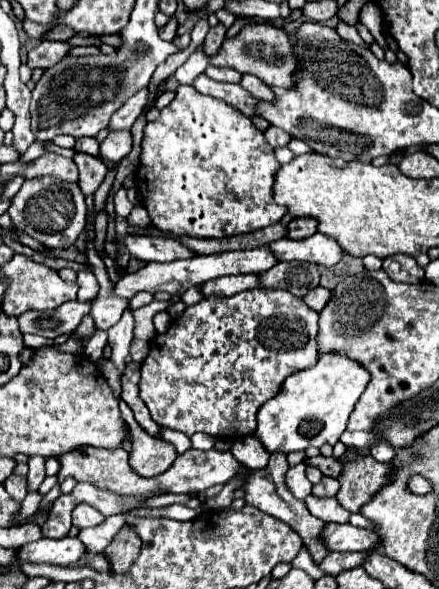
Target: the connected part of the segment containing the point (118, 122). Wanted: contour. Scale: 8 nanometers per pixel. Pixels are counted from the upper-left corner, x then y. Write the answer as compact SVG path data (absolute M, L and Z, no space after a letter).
M142 88L140 92L136 92L136 96L128 98L126 104L112 116L108 130L130 130L140 112L144 110L146 102L148 102L148 88Z

